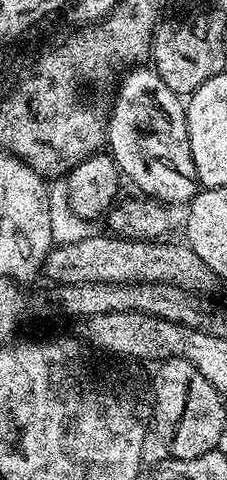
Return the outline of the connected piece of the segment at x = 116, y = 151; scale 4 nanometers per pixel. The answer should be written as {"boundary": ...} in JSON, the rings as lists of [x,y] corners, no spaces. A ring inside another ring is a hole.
{"boundary":[[[137,66],[132,70],[124,73],[125,81],[121,84],[121,93],[117,96],[117,101],[112,101],[111,115],[109,118],[109,127],[107,129],[107,148],[114,160],[117,162],[117,167],[121,170],[121,175],[126,181],[129,180],[138,188],[140,195],[145,198],[152,198],[166,206],[172,204],[181,204],[181,206],[188,205],[189,201],[197,195],[199,185],[197,182],[197,175],[195,174],[195,164],[191,158],[191,150],[189,149],[189,139],[187,138],[187,124],[185,122],[185,104],[182,97],[176,96],[169,87],[162,80],[157,77],[156,71],[149,66]]]}

